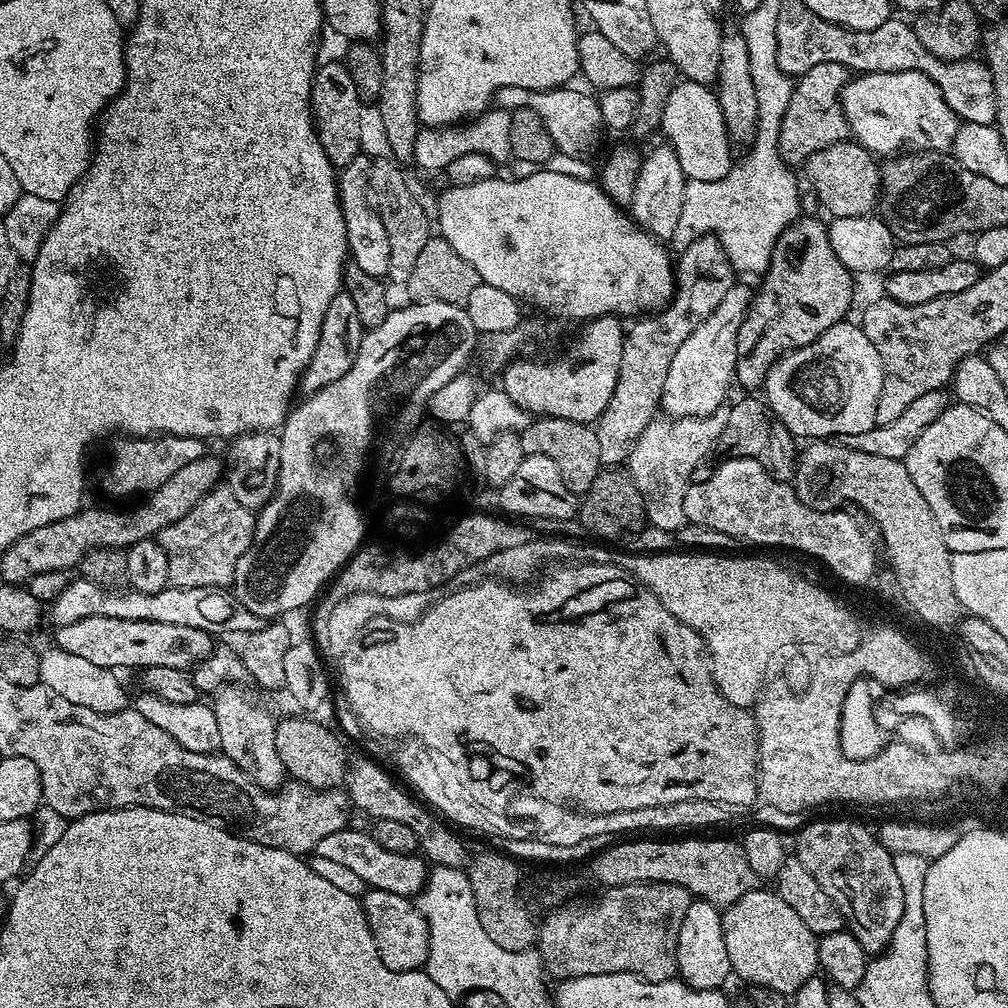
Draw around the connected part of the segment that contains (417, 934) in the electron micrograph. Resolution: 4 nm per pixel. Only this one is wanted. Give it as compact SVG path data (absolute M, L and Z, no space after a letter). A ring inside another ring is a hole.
M368 888L362 897L366 922L378 946L380 961L392 972L415 972L428 960L430 934L428 923L419 907L409 897L390 894L390 890Z

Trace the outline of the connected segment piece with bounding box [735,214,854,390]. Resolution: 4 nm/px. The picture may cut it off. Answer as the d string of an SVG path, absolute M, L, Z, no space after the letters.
M807 214L793 221L773 248L769 266L760 280L760 289L751 297L748 313L738 330L735 383L739 387L741 384L744 388L763 389L768 371L781 356L814 342L826 334L830 326L841 323L852 308L852 280L854 274L842 264L838 254L834 254L834 246L830 246L828 224Z

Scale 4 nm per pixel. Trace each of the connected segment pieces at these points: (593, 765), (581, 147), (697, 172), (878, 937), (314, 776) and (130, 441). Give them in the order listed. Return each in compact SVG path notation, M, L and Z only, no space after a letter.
M568 562L564 568L558 569L551 578L547 579L547 583L542 585L540 590L524 589L523 592L514 592L510 586L506 586L497 580L483 580L480 583L460 586L455 590L449 591L447 594L441 595L427 612L421 614L412 623L392 622L387 626L389 628L378 629L369 638L368 644L357 642L352 649L347 651L345 657L340 658L338 663L338 667L344 672L345 683L343 686L347 686L348 688L348 691L342 694L343 699L356 711L359 717L358 720L362 724L372 724L372 727L378 728L381 732L415 732L415 734L423 736L424 739L428 740L430 746L434 746L438 750L446 750L453 742L488 740L488 744L492 744L492 748L500 748L500 752L505 752L507 756L514 757L528 771L531 781L535 782L536 786L541 788L543 793L547 794L549 798L572 800L575 805L585 812L593 811L595 813L613 815L618 812L638 812L650 808L661 808L663 804L686 802L687 800L709 800L710 802L722 802L723 804L734 804L737 806L752 803L755 805L757 803L756 773L760 763L760 736L753 729L754 718L750 718L750 714L745 709L739 709L738 706L726 702L726 698L722 698L718 686L712 680L712 666L708 659L708 649L704 647L704 637L699 636L694 630L690 630L690 626L678 622L678 618L674 618L674 614L670 614L670 610L666 610L666 606L662 606L662 602L658 602L658 598L654 598L654 594L649 588L641 586L630 573L622 570L617 564Z
M504 86L500 87L493 96L493 105L502 110L516 111L522 108L534 110L544 122L550 138L554 142L557 153L564 156L580 156L588 152L604 135L604 123L599 101L589 91L576 90L573 86L532 91L528 87Z
M693 80L677 83L670 98L666 98L659 131L664 132L663 139L672 147L674 154L678 154L678 162L682 162L682 170L689 180L722 179L731 170L734 145L728 138L716 93L709 85Z
M816 820L808 824L796 836L794 854L814 878L818 878L818 886L826 894L830 894L830 902L838 906L844 916L847 931L858 938L862 950L869 954L880 954L887 949L892 940L894 930L901 927L906 901L902 894L902 882L894 871L893 855L883 848L877 833L856 820Z
M295 714L289 720L280 720L276 725L276 745L278 746L278 758L282 758L282 766L285 773L295 783L305 784L307 788L340 788L345 783L350 756L344 753L344 744L324 724L312 720L311 715Z
M157 434L155 436L137 436L128 438L116 448L116 457L104 476L104 488L112 496L132 496L135 492L147 494L158 490L166 478L178 474L182 466L194 462L206 455L205 441L193 436L166 436Z

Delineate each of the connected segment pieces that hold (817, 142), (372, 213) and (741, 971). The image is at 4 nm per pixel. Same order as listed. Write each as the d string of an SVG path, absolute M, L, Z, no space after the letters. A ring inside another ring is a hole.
M820 62L818 66L812 66L793 83L790 103L783 115L782 126L779 130L778 146L780 147L781 158L789 166L803 165L804 161L810 158L818 150L822 150L831 144L837 144L849 139L850 129L848 118L844 108L840 104L840 94L843 92L850 79L850 70L838 62Z
M361 154L349 165L339 169L340 205L342 218L346 222L346 238L351 263L358 265L364 273L384 278L387 277L390 266L390 238L386 234L386 226L382 226L382 218L376 211L368 191L371 165L372 160Z
M760 891L747 892L745 896L738 898L738 902L723 909L720 921L726 938L726 954L730 958L732 972L740 975L745 980L745 985L770 986L770 990L791 994L798 990L798 986L802 986L802 982L806 982L806 978L817 975L820 967L818 938L810 930L810 926L806 926L806 922L802 922L802 918L798 918L798 914L794 914L794 910L786 906L786 902L782 902L775 891Z

